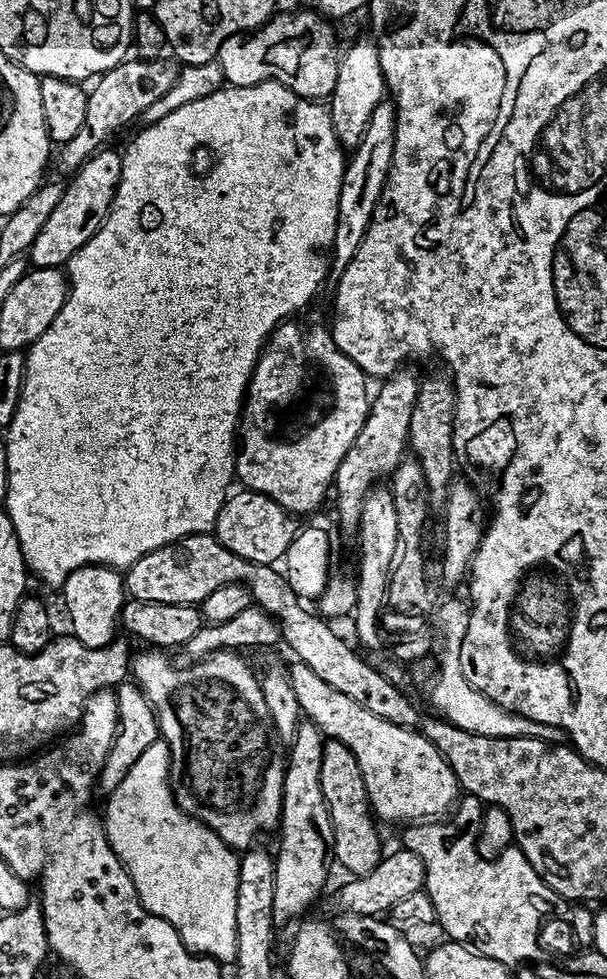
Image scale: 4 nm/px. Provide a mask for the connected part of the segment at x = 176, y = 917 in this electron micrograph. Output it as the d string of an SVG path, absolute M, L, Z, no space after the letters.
M158 739L143 750L142 756L129 768L122 782L107 797L108 809L102 812L104 821L104 832L108 835L108 844L114 850L114 854L124 863L124 868L128 871L128 877L134 882L134 890L138 894L138 898L142 902L142 906L150 914L154 914L158 918L162 918L170 926L174 926L174 930L178 930L178 934L182 938L182 942L190 951L196 953L197 956L210 956L217 962L235 961L236 947L238 946L238 934L236 933L236 923L234 922L234 906L238 898L238 870L240 869L240 856L226 842L222 842L222 838L218 838L218 834L214 834L214 830L210 830L200 820L194 819L192 816L182 811L176 804L175 798L172 796L172 786L170 783L170 757L168 754L168 745L163 739Z

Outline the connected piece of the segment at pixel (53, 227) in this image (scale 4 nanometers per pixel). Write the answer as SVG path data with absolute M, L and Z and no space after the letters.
M108 151L95 152L83 166L71 173L58 206L54 206L50 218L46 218L42 230L38 230L38 238L34 238L32 247L26 253L32 268L60 268L67 265L68 259L79 248L86 246L86 242L90 242L93 234L104 225L120 181L121 153Z

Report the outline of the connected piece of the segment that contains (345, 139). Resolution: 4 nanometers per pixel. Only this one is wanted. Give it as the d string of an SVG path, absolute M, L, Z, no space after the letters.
M360 40L348 49L343 49L338 60L338 78L334 82L334 90L326 107L334 134L338 138L340 147L345 150L356 149L362 142L362 134L366 134L366 124L370 122L370 114L374 114L374 106L378 106L386 99L386 85L382 74L380 49L375 43Z

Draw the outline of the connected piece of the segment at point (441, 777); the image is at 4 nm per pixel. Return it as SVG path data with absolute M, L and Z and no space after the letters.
M299 662L293 665L290 675L301 713L319 726L327 739L350 746L350 752L362 766L373 813L381 821L404 826L409 822L432 822L453 811L462 789L446 758L438 754L436 747L419 730L394 726L394 722L370 714L370 710L358 706L354 698L346 698L346 694L334 690L334 686L322 682L310 666Z

